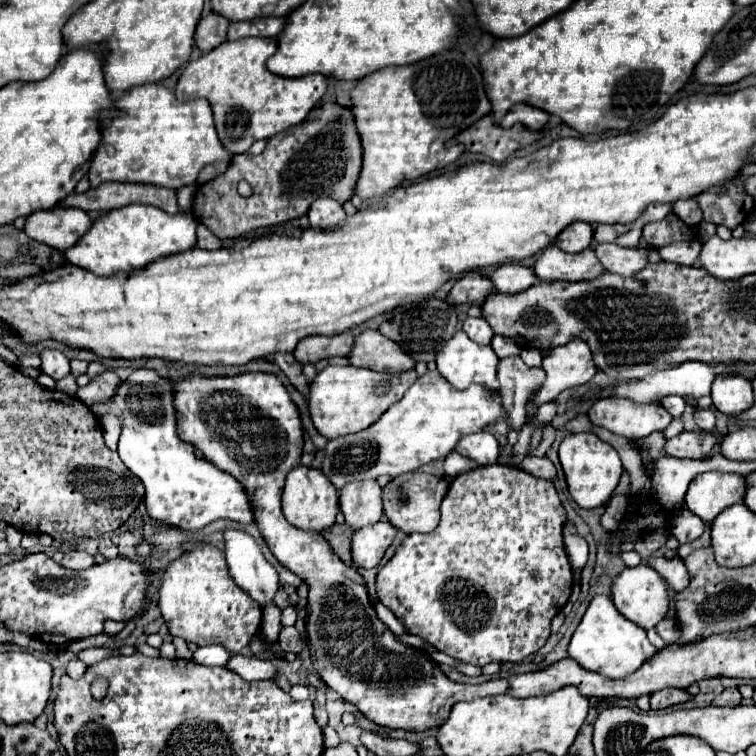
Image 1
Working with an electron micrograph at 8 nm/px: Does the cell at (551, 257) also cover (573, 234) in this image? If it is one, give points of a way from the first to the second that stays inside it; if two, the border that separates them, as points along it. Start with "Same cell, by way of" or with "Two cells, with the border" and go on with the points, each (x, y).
Two cells, with the border (553, 244), (568, 253), (583, 252), (583, 250), (594, 245)

